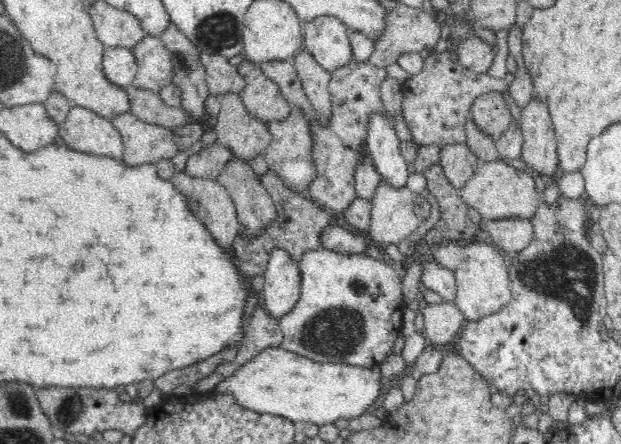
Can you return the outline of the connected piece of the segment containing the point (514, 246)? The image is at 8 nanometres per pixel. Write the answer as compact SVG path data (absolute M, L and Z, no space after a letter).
M506 218L506 219L482 219L484 228L482 235L492 239L493 244L505 253L518 254L522 248L530 244L533 228L529 219Z

